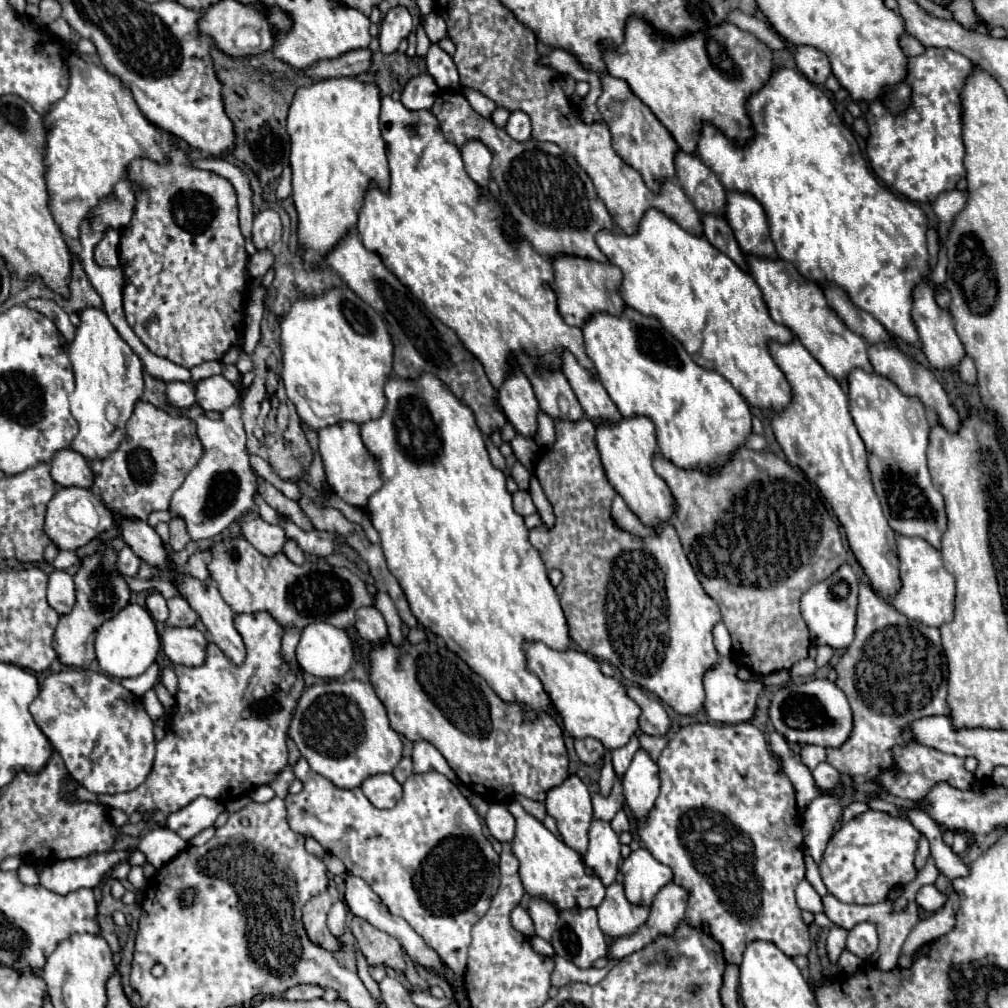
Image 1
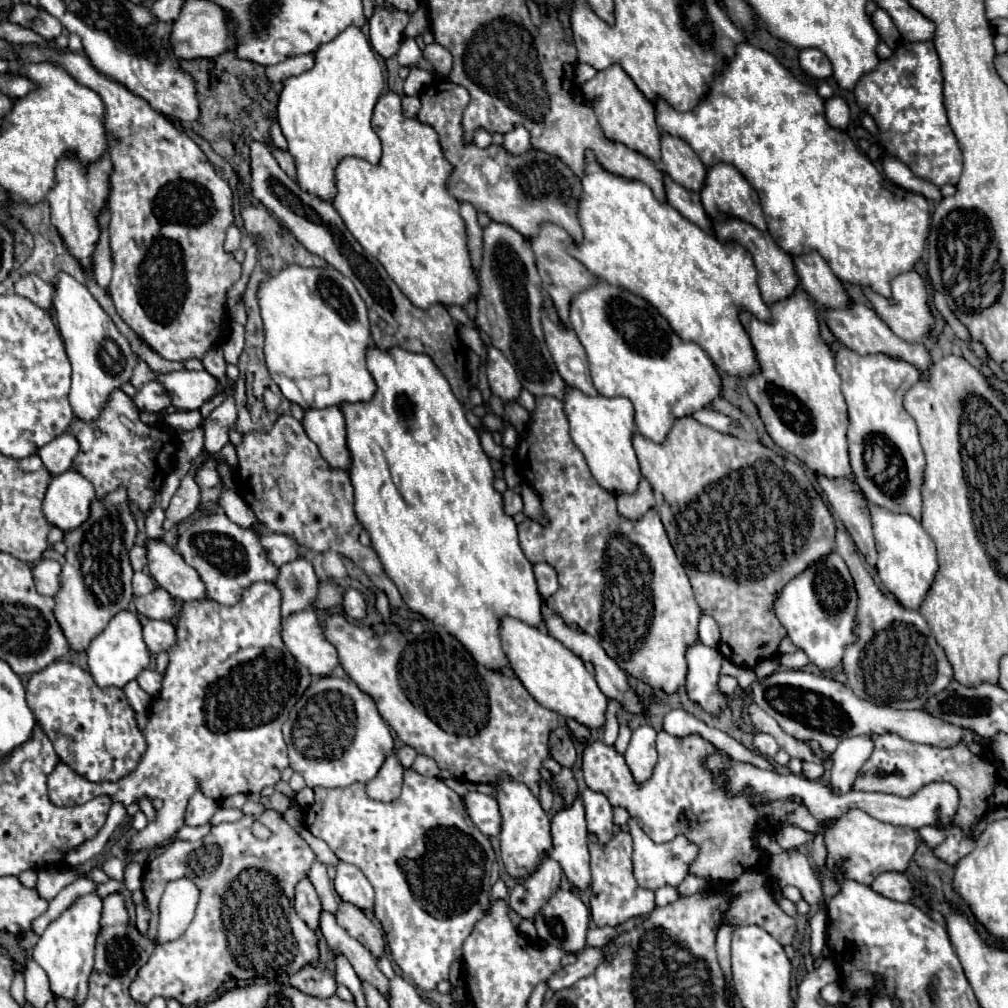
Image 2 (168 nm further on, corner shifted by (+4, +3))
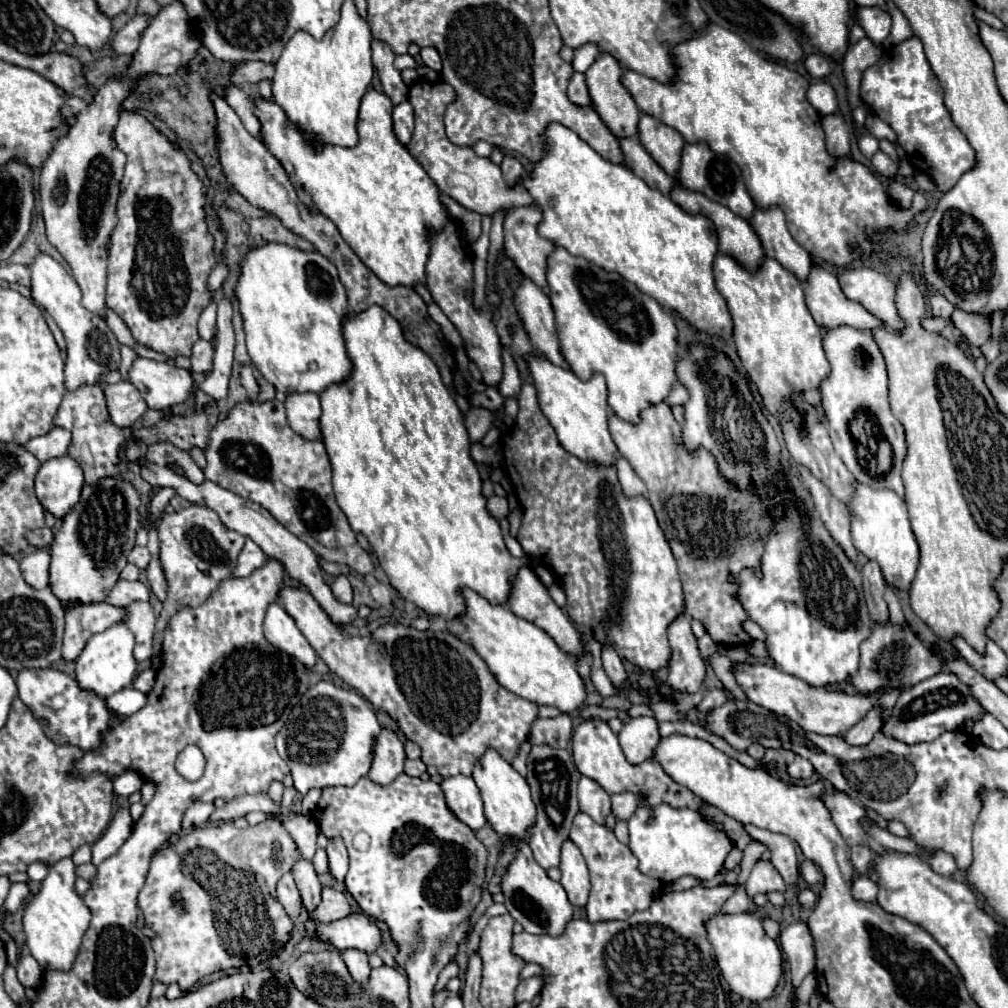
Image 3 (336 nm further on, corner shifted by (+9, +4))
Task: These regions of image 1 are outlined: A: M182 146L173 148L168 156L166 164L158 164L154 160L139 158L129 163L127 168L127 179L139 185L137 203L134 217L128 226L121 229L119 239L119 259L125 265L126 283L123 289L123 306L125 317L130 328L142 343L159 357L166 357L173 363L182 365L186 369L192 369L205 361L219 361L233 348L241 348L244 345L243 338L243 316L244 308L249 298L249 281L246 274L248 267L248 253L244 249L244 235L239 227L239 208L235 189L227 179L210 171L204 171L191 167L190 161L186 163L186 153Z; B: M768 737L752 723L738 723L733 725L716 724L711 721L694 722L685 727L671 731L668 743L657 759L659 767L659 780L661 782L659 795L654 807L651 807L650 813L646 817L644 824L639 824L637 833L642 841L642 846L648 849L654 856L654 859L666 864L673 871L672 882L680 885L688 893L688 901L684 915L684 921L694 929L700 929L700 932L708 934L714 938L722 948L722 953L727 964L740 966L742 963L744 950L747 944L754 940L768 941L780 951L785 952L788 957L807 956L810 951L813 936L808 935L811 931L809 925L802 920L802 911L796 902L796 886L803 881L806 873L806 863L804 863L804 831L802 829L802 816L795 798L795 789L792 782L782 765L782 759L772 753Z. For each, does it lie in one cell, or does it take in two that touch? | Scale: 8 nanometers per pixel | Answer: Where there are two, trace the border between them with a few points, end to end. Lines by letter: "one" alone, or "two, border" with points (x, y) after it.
A: one
B: one

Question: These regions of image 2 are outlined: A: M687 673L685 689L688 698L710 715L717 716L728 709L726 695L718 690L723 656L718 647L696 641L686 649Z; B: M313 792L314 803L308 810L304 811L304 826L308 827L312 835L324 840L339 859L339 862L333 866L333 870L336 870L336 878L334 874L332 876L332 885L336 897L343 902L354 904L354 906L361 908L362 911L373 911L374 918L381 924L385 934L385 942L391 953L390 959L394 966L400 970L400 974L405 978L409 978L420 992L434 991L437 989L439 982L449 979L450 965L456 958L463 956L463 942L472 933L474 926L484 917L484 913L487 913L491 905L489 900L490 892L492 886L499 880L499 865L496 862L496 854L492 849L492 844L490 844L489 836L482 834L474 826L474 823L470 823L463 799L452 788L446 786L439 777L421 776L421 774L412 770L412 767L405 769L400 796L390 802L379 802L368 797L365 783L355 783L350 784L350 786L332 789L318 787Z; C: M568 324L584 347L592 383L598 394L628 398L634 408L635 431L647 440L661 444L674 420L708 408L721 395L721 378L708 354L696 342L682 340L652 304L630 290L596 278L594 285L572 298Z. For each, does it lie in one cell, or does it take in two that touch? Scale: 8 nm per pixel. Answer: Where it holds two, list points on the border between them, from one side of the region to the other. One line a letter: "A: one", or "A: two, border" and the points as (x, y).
A: one
B: two, border (339, 860), (353, 863), (369, 882), (373, 890), (373, 910)
C: one

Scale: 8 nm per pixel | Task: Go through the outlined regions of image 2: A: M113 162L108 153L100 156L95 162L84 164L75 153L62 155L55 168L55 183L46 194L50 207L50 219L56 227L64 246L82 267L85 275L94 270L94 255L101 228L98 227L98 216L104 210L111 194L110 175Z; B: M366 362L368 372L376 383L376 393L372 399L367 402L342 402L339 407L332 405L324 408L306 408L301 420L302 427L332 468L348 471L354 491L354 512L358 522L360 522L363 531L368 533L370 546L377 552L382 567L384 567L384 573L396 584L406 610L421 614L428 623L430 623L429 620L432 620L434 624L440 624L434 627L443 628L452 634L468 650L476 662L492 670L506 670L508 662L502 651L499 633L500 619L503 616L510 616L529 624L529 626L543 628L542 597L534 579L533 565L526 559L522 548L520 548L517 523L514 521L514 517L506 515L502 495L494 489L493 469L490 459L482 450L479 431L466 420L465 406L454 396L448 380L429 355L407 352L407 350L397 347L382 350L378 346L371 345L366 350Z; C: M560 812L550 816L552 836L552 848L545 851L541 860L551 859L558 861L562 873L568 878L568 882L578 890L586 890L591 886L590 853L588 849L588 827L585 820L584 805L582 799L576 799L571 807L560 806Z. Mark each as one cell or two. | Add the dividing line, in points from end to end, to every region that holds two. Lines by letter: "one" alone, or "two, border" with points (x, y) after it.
A: one
B: two, border (339, 406), (345, 424), (345, 444), (350, 460), (349, 470)
C: one

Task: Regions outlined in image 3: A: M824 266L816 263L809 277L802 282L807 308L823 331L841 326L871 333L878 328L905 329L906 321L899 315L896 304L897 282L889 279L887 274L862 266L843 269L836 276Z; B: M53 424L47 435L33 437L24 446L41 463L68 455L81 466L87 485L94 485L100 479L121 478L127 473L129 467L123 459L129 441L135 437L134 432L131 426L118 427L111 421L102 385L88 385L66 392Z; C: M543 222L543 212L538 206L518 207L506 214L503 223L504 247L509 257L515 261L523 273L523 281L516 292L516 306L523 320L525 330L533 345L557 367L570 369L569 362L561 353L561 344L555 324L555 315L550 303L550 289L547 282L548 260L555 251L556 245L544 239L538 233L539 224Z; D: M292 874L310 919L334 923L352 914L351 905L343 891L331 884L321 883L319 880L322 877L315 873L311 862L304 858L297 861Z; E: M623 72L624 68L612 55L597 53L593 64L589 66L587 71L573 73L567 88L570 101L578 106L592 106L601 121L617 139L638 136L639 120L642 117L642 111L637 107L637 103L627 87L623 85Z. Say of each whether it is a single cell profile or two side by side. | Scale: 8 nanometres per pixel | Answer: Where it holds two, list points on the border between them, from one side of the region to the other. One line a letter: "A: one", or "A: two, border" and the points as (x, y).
A: two, border (837, 275), (840, 289), (849, 298), (860, 302), (886, 327)
B: two, border (54, 426), (60, 426), (69, 431), (71, 438), (68, 444), (68, 454)
C: two, border (523, 276), (530, 278), (549, 296)
D: two, border (325, 884), (321, 891), (320, 903), (309, 913)
E: two, border (583, 73), (587, 89), (591, 105)

